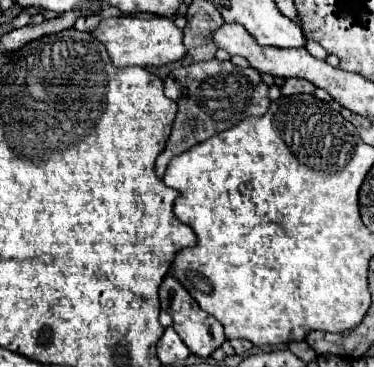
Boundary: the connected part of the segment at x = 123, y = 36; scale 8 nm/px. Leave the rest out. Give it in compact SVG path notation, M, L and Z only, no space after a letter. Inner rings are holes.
M113 16L101 20L91 34L95 40L103 42L111 62L117 68L123 66L165 66L185 58L183 32L173 24L171 18L153 16L153 18L135 18L135 16Z

